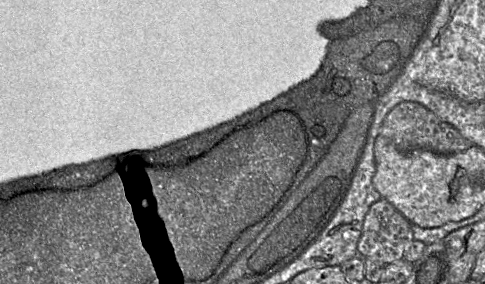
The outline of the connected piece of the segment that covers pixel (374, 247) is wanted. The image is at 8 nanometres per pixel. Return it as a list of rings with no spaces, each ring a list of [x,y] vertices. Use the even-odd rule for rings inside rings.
[[[381,198],[368,209],[357,243],[357,255],[389,264],[404,257],[413,241],[411,223]]]

